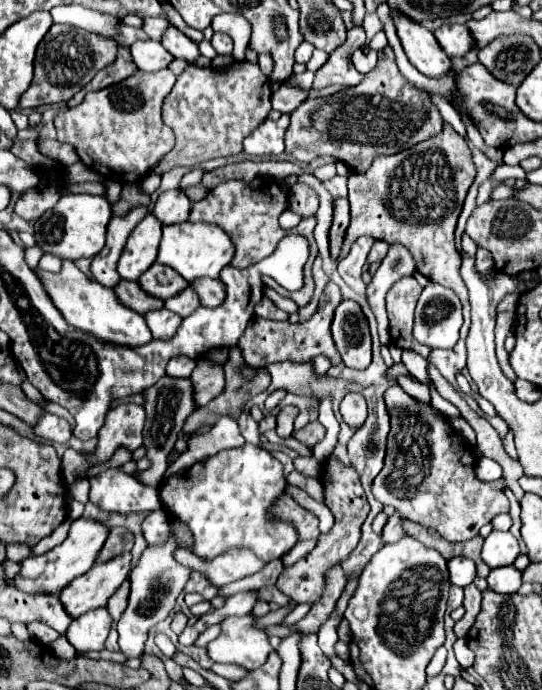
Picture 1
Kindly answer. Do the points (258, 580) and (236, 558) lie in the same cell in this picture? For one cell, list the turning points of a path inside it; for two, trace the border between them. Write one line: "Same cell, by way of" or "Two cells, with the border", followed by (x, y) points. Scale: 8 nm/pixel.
Two cells, with the border (220, 588), (232, 582), (241, 580), (246, 576), (250, 576), (252, 574), (259, 572), (266, 564)

